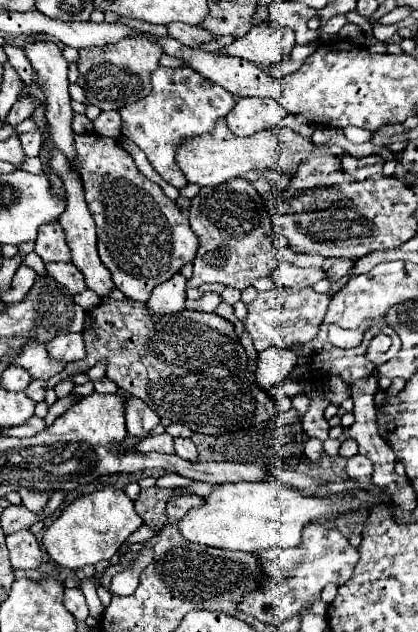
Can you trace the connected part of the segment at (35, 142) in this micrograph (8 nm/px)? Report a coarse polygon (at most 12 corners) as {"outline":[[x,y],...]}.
{"outline":[[41,132],[19,134],[27,156],[37,156],[41,148]]}

